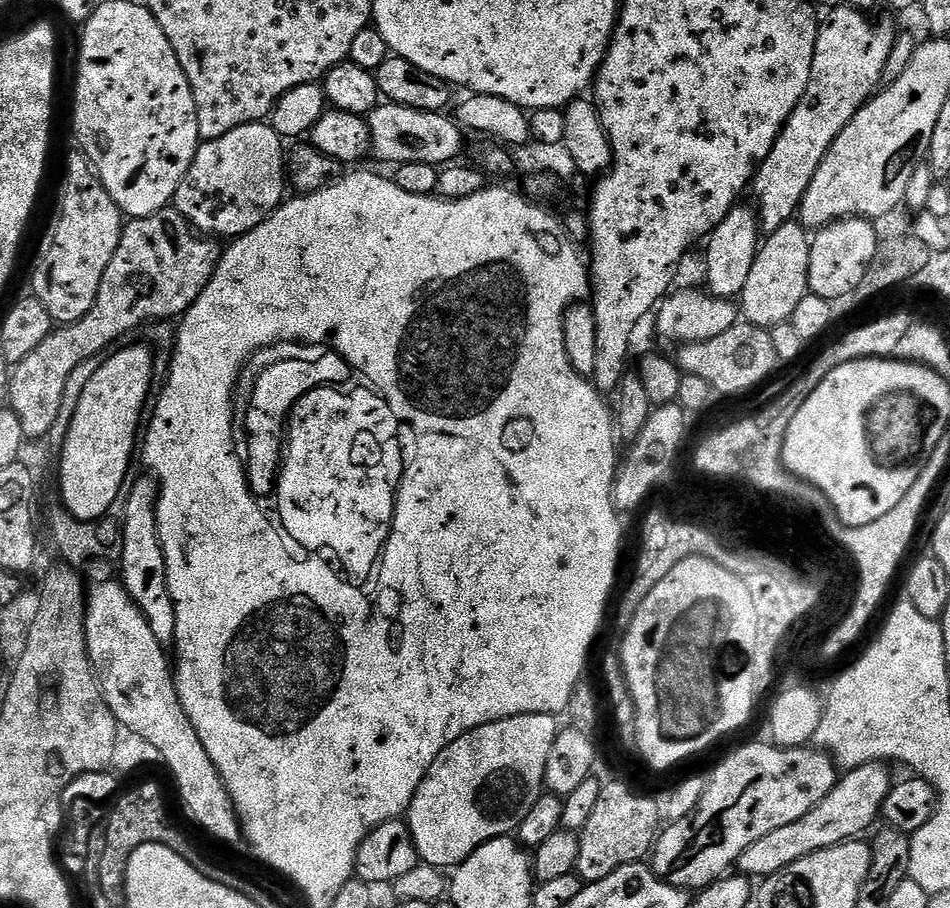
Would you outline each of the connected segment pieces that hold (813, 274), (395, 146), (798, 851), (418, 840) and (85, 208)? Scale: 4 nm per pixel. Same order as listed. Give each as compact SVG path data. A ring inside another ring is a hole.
M859 218L835 220L832 224L825 224L811 237L808 275L811 295L821 296L827 300L842 298L842 294L850 294L850 290L854 290L854 286L862 282L878 247L876 232L872 228L875 227L869 221Z
M381 102L376 105L374 111L368 113L366 119L372 139L371 155L377 156L384 164L438 164L437 166L448 166L457 159L455 156L464 148L465 133L455 119L444 112L423 112L422 110L414 110L410 106Z
M877 762L845 771L837 779L834 790L830 790L830 794L826 794L826 798L822 798L822 802L818 802L818 806L814 806L810 814L798 818L798 822L790 822L790 826L770 830L770 834L766 834L766 838L758 838L754 846L746 846L738 861L739 871L749 878L773 876L778 874L778 870L798 862L803 856L809 856L818 850L826 850L846 840L863 837L863 832L875 820L881 819L886 794L894 783L893 777L888 777L888 772L884 768L887 767Z
M546 714L502 718L462 734L462 738L450 742L450 746L434 758L434 766L426 770L426 778L422 778L406 813L408 829L423 863L441 870L455 870L478 850L478 846L519 829L522 818L530 814L534 802L545 795L546 758L550 758L550 746L556 741L556 722L556 716Z
M73 150L64 164L64 185L56 204L56 225L52 241L44 248L40 261L32 268L31 295L35 296L50 314L53 322L67 326L78 322L94 306L102 274L118 250L126 217L119 206L106 194L102 182L92 170L83 152Z

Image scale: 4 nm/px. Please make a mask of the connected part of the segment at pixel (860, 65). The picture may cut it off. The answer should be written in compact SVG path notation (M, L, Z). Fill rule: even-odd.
M841 6L829 14L828 21L820 24L806 94L802 94L798 106L794 106L770 154L766 154L766 158L758 165L750 185L750 192L756 195L754 207L760 218L761 229L765 233L778 230L778 226L790 222L799 213L800 203L810 186L810 181L813 180L814 174L818 174L818 166L822 166L822 158L826 158L838 134L846 130L850 118L854 118L854 114L858 114L861 106L872 99L874 93L881 87L880 75L886 66L886 58L890 58L890 50L896 44L897 33L887 32L884 28L875 28L868 19L865 13L858 12L855 8Z

